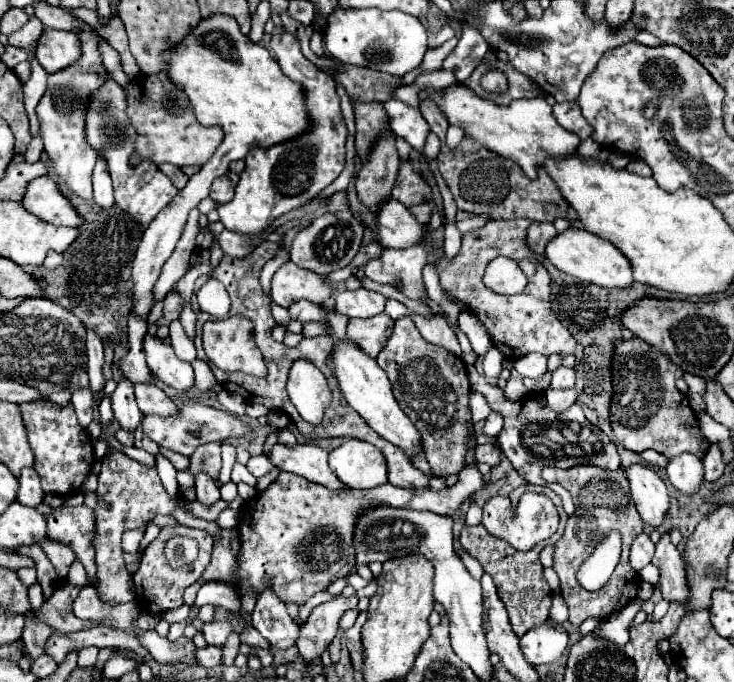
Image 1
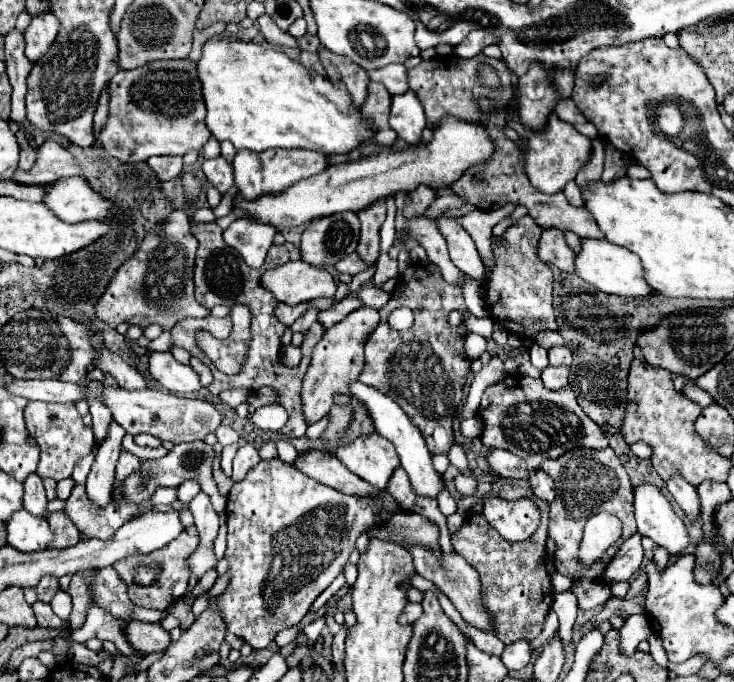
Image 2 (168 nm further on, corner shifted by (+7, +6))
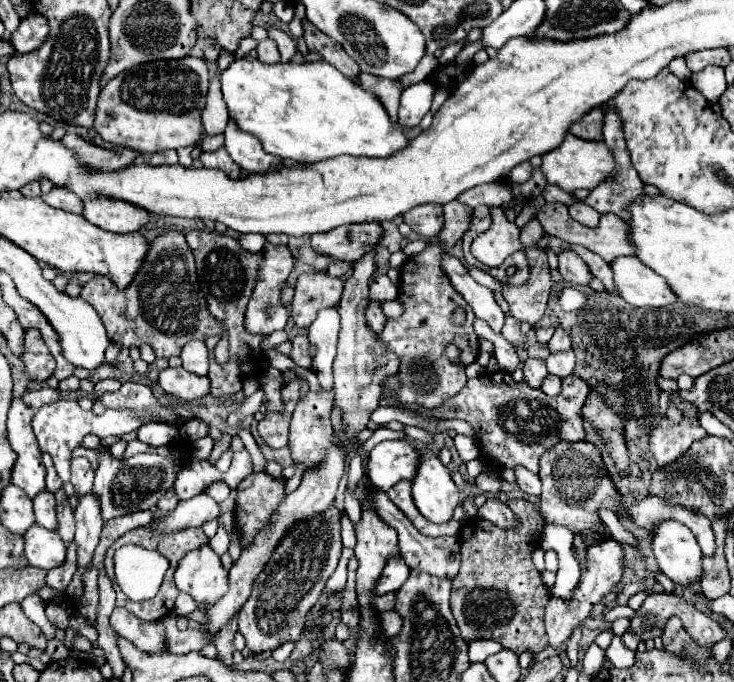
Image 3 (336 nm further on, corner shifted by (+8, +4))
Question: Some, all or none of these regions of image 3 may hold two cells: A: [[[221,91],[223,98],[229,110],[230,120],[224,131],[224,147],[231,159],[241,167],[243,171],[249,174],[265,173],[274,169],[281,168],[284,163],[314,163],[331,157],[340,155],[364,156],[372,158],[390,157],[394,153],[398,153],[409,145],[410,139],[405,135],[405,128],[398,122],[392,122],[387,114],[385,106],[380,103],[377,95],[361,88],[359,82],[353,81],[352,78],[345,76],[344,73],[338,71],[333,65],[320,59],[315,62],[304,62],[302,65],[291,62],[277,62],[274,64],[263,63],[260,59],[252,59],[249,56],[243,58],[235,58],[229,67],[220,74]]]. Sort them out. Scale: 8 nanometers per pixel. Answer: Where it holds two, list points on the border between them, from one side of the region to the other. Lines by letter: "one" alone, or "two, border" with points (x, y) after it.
A: two, border (230, 120), (242, 130), (250, 132), (260, 142), (266, 152), (275, 154), (283, 163)

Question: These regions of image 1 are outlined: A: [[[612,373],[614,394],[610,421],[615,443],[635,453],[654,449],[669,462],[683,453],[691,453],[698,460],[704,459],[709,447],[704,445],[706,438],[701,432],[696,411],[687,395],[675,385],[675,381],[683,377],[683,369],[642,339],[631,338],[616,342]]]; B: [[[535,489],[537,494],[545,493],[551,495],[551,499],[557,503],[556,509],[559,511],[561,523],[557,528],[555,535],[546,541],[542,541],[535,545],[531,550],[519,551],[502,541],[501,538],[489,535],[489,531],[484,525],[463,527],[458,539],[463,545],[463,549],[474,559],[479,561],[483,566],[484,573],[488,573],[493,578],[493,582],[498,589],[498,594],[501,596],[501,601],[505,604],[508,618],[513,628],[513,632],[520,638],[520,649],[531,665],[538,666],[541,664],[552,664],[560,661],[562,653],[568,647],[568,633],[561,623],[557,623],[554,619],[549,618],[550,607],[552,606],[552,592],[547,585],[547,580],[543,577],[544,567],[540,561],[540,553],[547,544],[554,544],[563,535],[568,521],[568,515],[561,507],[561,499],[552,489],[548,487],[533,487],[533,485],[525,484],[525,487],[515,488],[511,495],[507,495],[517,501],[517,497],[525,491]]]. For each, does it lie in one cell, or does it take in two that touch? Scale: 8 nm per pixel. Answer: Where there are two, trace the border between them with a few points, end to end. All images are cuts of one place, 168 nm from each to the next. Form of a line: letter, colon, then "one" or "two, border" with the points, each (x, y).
A: one
B: two, border (548, 617), (543, 624), (533, 626), (520, 638)

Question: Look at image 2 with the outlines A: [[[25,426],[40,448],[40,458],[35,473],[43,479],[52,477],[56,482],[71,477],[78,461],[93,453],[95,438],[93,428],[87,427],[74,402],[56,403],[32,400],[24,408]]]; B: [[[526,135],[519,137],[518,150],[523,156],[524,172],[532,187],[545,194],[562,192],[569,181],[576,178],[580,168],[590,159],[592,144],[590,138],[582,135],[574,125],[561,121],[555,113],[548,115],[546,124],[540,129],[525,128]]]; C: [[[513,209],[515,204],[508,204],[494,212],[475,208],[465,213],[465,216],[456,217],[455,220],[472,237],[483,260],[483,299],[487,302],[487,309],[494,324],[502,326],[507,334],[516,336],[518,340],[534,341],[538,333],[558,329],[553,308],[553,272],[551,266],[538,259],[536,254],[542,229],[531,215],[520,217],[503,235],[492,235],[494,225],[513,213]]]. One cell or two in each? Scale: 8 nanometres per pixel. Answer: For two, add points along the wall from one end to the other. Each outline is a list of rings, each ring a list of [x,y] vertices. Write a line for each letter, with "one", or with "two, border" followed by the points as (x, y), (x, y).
A: one
B: one
C: two, border (492, 235), (490, 237), (492, 263), (485, 266)

